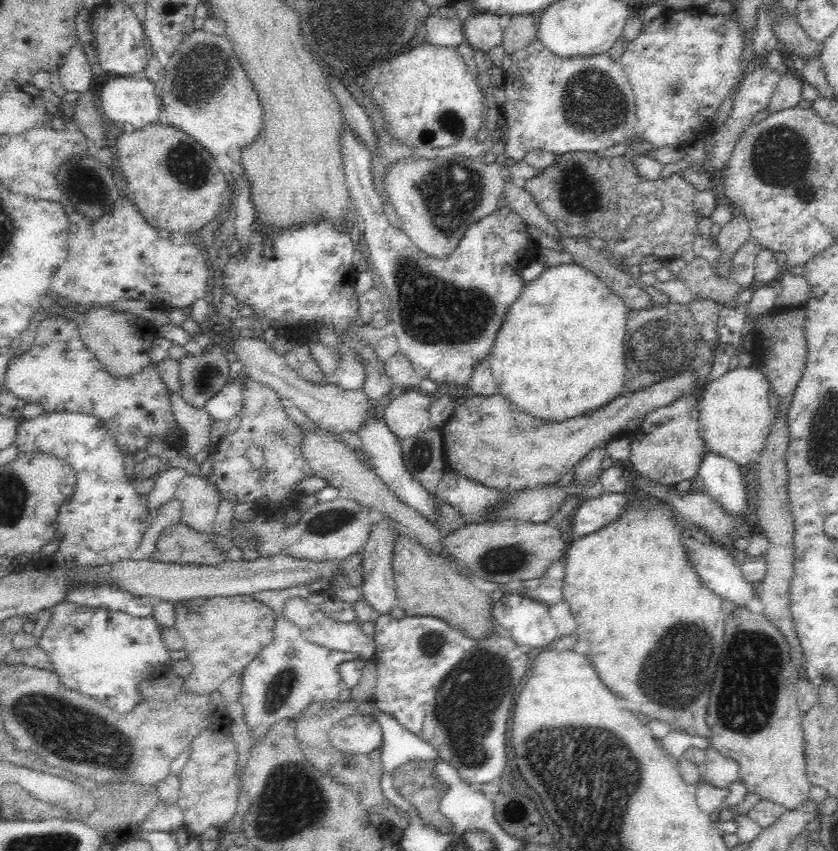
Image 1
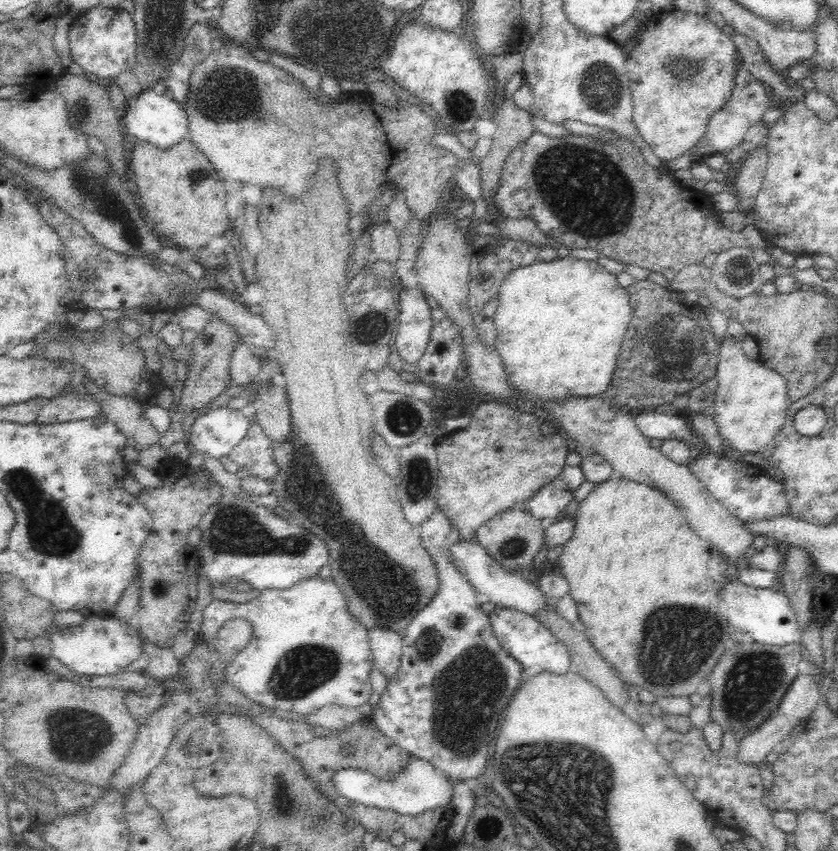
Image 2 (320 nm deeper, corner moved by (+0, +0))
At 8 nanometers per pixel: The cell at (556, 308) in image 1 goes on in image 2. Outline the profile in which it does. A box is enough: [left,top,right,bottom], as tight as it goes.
[490,257,632,403]

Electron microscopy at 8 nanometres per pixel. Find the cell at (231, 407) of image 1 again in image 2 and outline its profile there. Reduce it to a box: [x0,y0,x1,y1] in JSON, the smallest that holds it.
[188,406,250,460]

